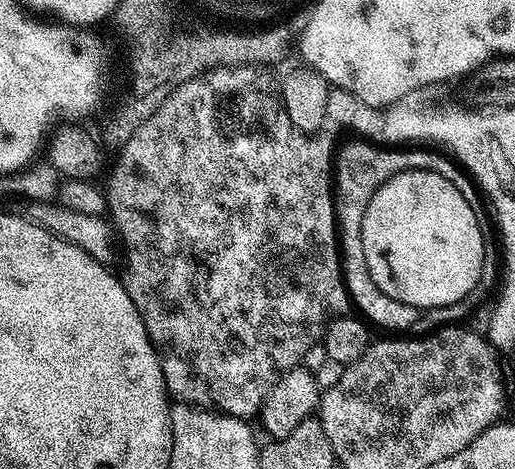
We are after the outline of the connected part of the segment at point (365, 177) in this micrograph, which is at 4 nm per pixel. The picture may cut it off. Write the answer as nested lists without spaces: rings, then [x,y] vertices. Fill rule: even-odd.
[[[355,139],[352,143],[345,144],[340,151],[338,148],[333,159],[333,194],[343,281],[369,281],[369,273],[365,273],[367,258],[365,257],[365,249],[361,245],[361,221],[365,209],[377,193],[377,189],[397,173],[402,171],[441,173],[441,177],[445,177],[445,181],[453,181],[453,185],[457,185],[457,189],[461,189],[461,197],[465,197],[465,201],[469,201],[469,205],[473,205],[473,213],[480,216],[484,214],[485,203],[481,198],[481,192],[469,178],[466,170],[458,162],[448,158],[446,154],[443,156],[438,153],[443,154],[435,149],[404,149],[402,146],[382,146],[375,141],[366,143],[363,139]]]

